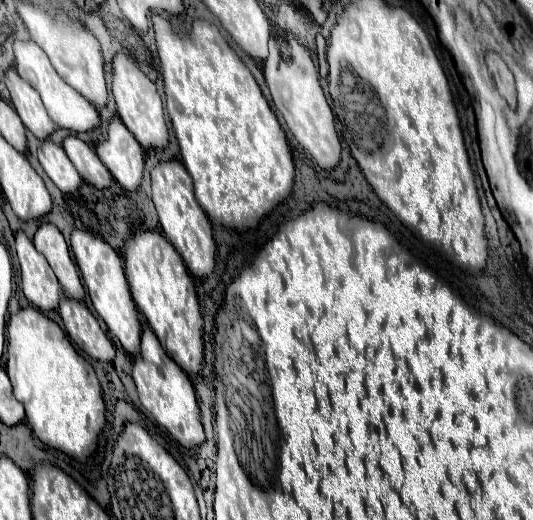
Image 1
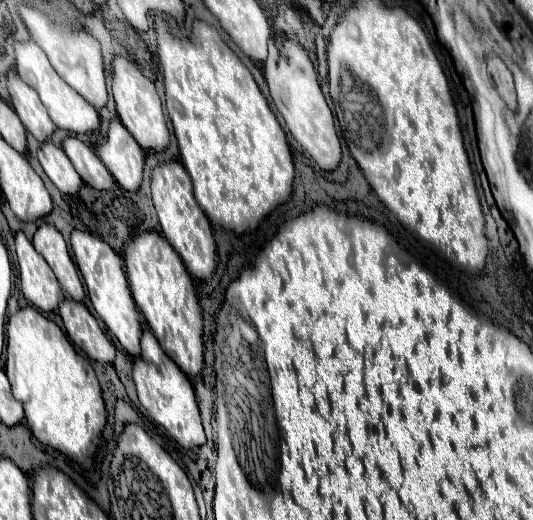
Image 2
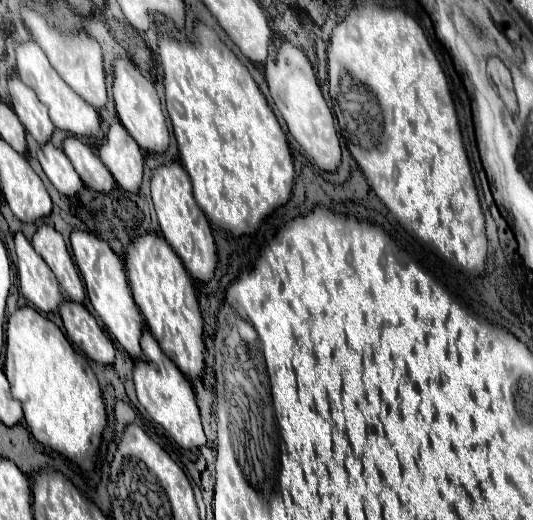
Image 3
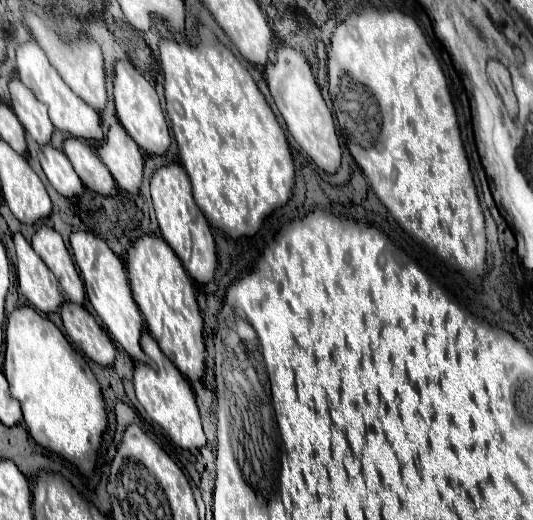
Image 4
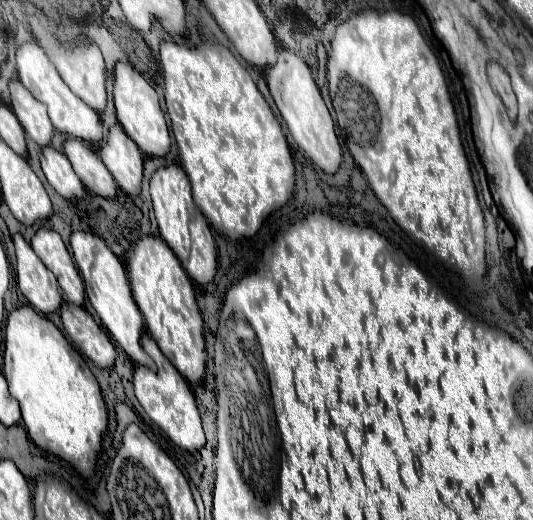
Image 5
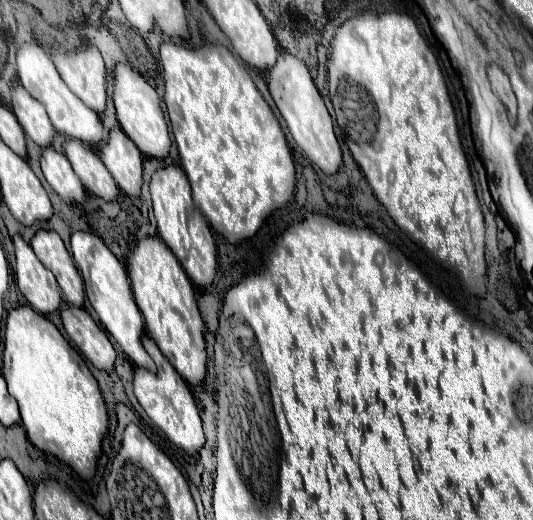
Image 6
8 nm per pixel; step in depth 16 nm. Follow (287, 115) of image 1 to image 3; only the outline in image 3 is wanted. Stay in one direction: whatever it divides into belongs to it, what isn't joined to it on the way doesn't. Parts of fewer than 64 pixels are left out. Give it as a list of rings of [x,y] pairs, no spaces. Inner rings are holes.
[[[288,44],[288,48],[280,48],[280,52],[276,52],[276,60],[266,62],[264,76],[270,86],[274,104],[286,120],[288,132],[302,146],[302,150],[306,150],[306,154],[316,162],[316,166],[320,166],[324,172],[334,172],[340,166],[340,142],[336,136],[332,112],[326,106],[326,100],[320,92],[316,74],[306,54],[300,48],[294,48],[292,44]]]

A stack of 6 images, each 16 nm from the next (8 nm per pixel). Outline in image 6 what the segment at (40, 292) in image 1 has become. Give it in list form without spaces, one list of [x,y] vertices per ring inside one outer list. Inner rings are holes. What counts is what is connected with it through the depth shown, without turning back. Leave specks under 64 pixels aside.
[[[20,234],[12,236],[12,242],[16,250],[14,278],[22,296],[30,302],[34,310],[42,314],[58,310],[62,298],[60,298],[60,288],[52,272],[48,272],[48,268],[40,264],[30,244],[26,244]]]

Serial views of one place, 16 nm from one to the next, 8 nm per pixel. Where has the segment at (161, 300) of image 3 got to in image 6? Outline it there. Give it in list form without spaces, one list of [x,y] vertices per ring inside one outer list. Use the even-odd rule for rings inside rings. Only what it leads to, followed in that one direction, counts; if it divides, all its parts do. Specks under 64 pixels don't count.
[[[152,236],[136,244],[128,258],[128,278],[132,284],[134,300],[144,316],[148,336],[158,344],[160,352],[176,368],[190,388],[198,388],[206,376],[206,344],[204,344],[204,322],[200,318],[194,288],[182,270],[180,262],[168,246]]]

